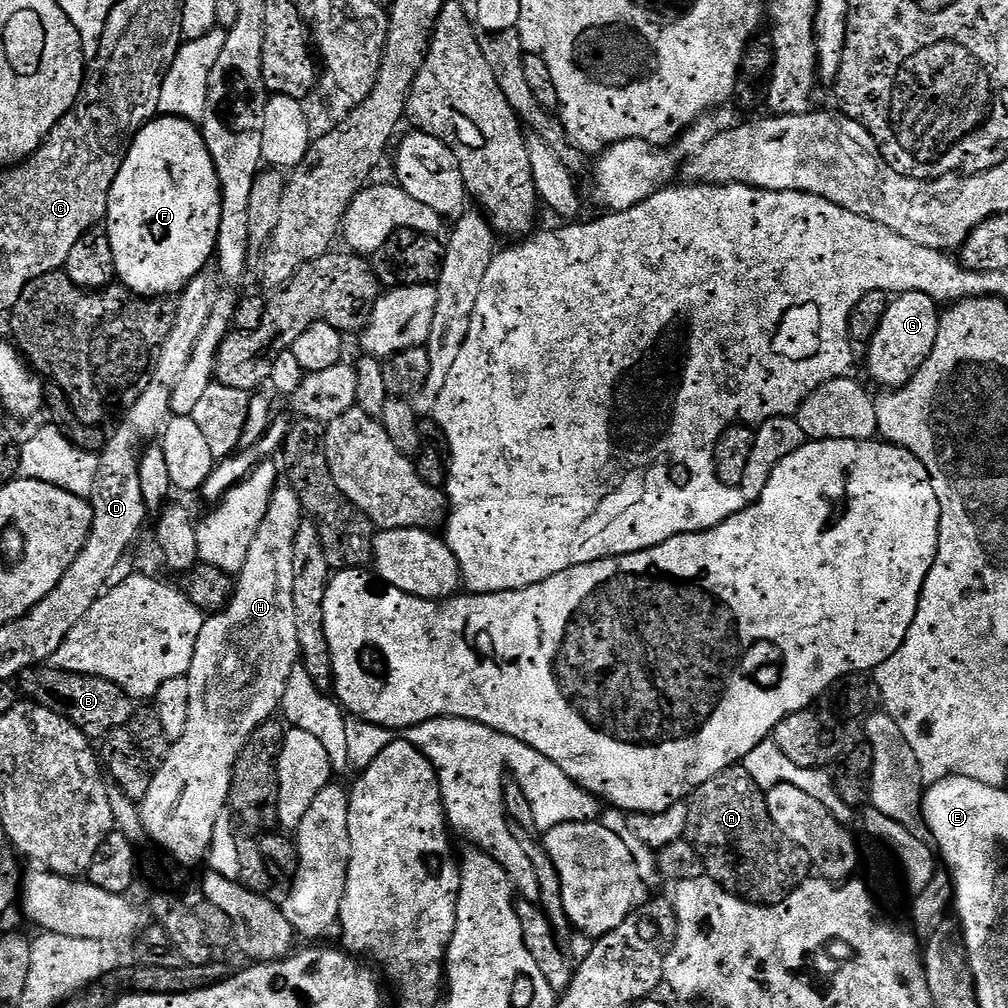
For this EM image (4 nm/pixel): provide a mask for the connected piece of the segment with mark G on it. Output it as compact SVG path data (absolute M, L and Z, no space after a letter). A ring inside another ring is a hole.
M901 292L889 303L886 314L882 314L882 322L878 330L868 341L868 376L876 384L881 384L881 389L895 390L904 387L912 380L912 376L922 366L929 354L934 350L934 342L938 338L938 326L942 315L938 301L930 298L925 292Z

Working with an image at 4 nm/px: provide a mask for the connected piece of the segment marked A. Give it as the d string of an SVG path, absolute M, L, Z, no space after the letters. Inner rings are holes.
M743 766L727 768L710 782L702 782L686 803L687 835L694 838L703 871L727 892L751 904L780 904L809 879L808 855L774 826L765 789L750 778Z

